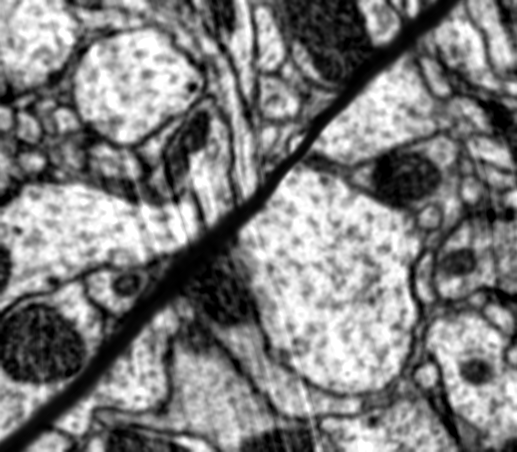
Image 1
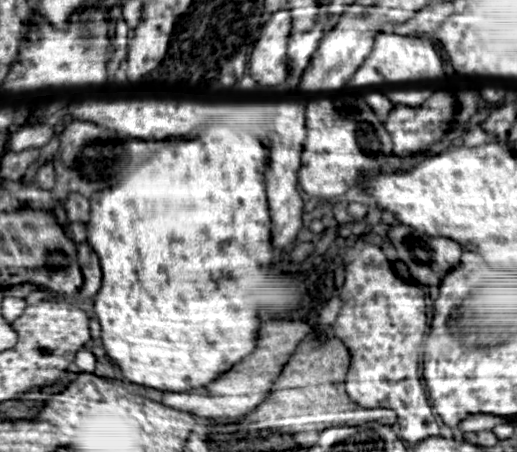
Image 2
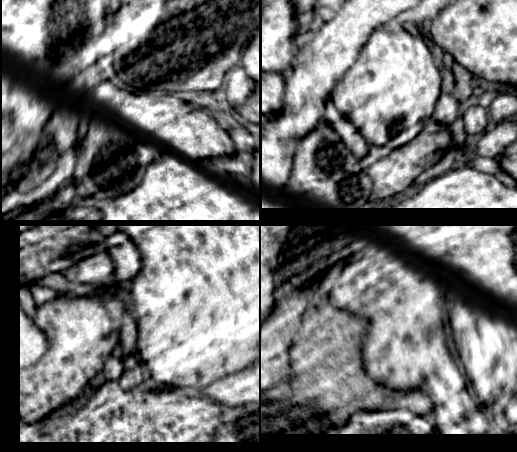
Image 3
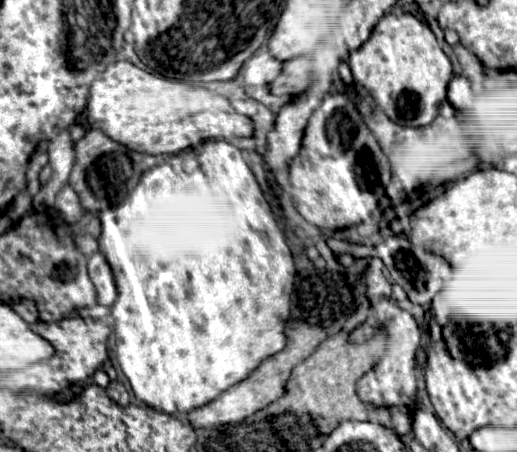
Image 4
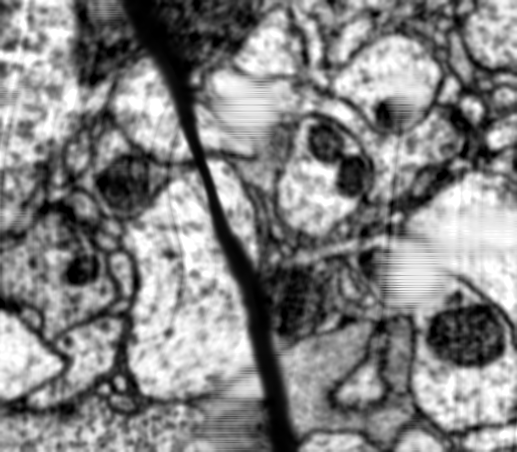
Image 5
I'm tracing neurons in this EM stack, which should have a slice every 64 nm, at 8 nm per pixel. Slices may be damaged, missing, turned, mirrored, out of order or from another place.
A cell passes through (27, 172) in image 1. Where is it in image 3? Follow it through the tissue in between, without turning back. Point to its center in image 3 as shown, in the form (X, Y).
(495, 141)

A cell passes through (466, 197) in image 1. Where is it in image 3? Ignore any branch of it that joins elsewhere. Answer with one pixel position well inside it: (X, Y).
(65, 193)

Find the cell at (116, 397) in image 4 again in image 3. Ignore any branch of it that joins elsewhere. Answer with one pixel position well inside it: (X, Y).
(132, 380)

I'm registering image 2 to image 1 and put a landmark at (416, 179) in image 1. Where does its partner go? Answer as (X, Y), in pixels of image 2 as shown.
(90, 163)

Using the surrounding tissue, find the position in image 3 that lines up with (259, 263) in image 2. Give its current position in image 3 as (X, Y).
(274, 232)

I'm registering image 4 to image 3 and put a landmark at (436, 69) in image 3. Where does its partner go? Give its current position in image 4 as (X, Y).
(442, 57)

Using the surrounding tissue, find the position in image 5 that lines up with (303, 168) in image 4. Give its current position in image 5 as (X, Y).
(292, 174)

